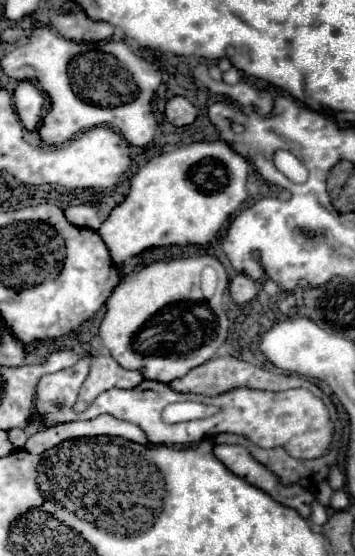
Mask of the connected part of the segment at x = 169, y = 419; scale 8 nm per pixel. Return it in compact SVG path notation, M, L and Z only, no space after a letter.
M174 402L162 410L162 420L166 424L176 424L176 422L210 418L212 414L216 414L216 406L206 406L200 402Z

